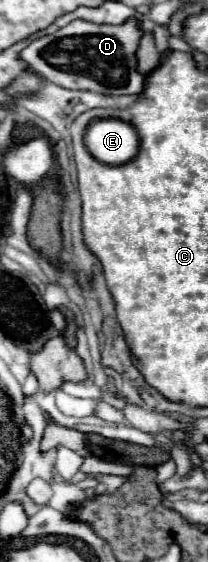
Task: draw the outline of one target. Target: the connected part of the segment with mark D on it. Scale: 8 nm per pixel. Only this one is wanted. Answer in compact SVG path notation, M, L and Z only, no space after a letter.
M129 18L119 26L73 20L55 34L33 40L23 50L23 60L31 66L31 70L63 88L89 90L107 96L141 94L147 80L147 76L137 70L137 48L143 34L145 32L137 18Z

